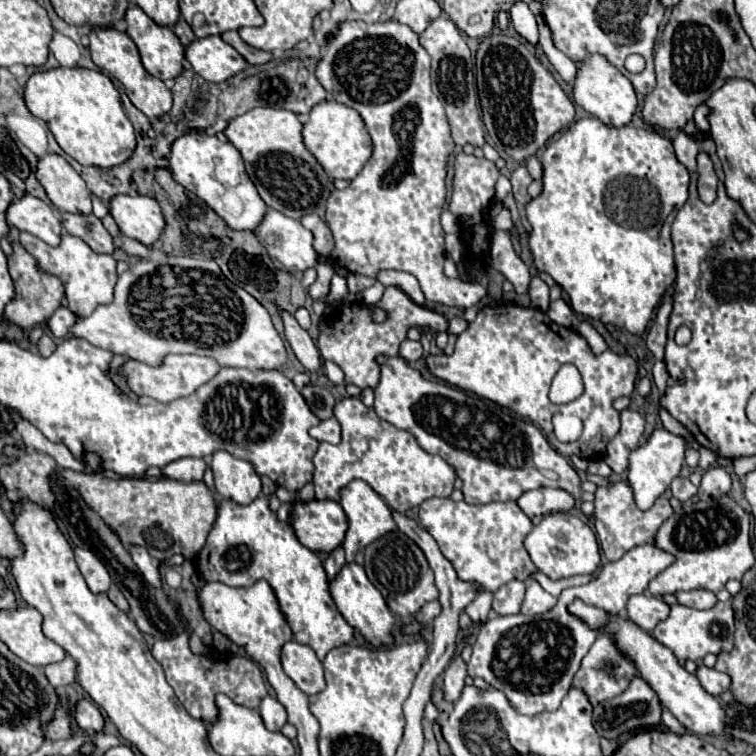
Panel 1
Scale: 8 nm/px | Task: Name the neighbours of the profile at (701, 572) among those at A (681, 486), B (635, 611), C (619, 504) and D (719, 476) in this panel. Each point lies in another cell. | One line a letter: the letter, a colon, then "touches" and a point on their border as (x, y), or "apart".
A: touches (690, 499)
B: touches (654, 595)
C: touches (660, 526)
D: touches (714, 497)

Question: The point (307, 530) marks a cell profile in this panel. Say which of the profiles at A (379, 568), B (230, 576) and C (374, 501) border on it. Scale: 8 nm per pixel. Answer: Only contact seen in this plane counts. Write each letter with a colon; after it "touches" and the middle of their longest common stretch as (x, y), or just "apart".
A: apart
B: touches (298, 538)
C: touches (347, 519)

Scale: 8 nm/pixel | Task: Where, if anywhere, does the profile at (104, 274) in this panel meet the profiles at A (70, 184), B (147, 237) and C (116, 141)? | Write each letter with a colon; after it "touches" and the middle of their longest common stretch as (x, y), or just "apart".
A: apart
B: apart
C: apart

